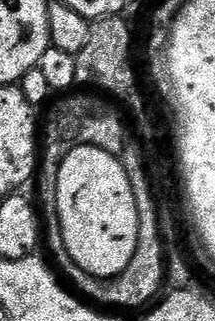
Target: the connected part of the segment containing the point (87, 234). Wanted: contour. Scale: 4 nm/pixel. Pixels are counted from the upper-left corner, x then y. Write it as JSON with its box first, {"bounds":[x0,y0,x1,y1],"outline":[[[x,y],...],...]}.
{"bounds":[56,145,138,279],"outline":[[[77,145],[66,152],[66,158],[58,164],[58,182],[56,199],[58,200],[57,228],[64,239],[68,255],[88,275],[99,279],[109,279],[120,275],[128,263],[138,242],[138,212],[136,195],[132,195],[132,183],[129,172],[121,160],[114,158],[109,149],[95,145]]]}

